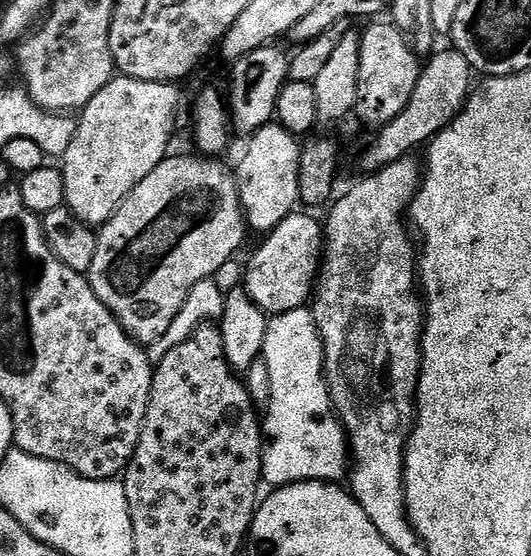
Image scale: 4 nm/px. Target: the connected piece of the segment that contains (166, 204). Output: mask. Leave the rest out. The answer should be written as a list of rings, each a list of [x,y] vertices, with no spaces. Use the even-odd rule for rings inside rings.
[[[169,155],[121,203],[116,213],[103,224],[97,233],[97,255],[89,280],[97,299],[109,311],[134,341],[146,347],[152,345],[177,319],[177,311],[185,307],[189,291],[197,283],[214,278],[231,261],[231,256],[249,237],[243,216],[241,199],[237,191],[234,172],[222,165],[222,160],[208,159],[203,155],[175,157]]]

